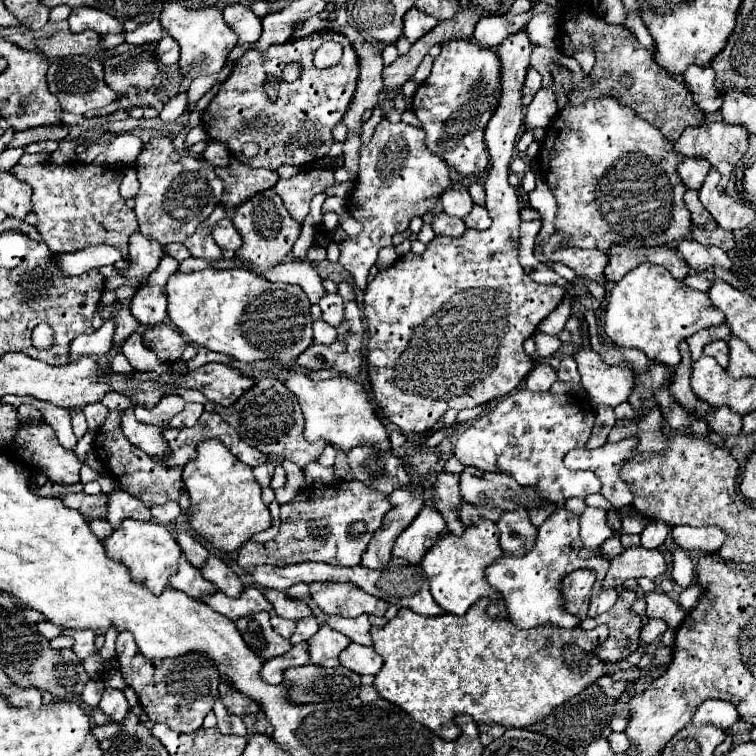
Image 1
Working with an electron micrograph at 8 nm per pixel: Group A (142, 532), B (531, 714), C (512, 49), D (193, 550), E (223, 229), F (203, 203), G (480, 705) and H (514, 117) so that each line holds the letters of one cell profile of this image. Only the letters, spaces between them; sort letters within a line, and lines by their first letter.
A
B G
C H
D
E
F

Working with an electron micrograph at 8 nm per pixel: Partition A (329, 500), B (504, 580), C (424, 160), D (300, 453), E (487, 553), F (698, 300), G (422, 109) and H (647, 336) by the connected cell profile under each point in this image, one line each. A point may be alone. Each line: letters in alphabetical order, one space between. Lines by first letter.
A
B
C
D
E
F H
G

